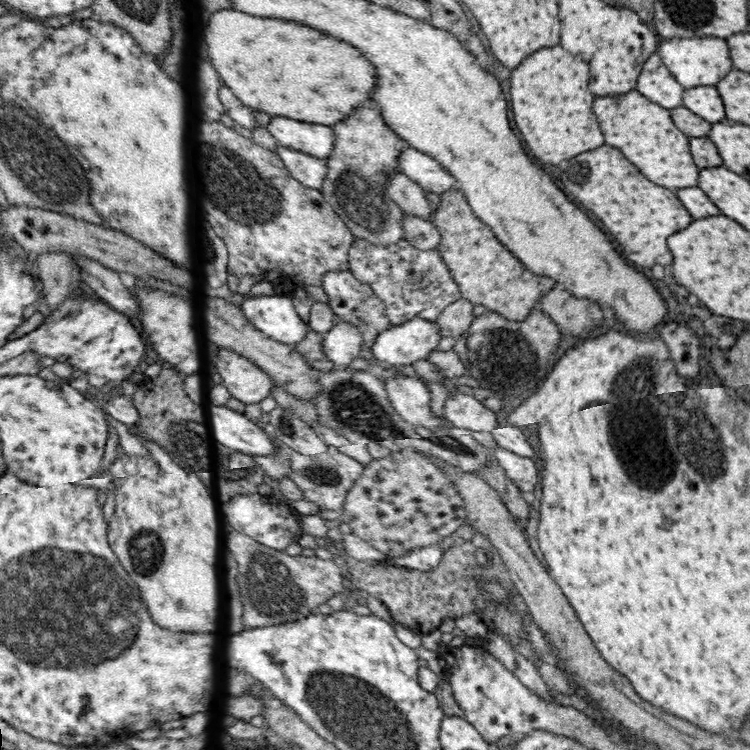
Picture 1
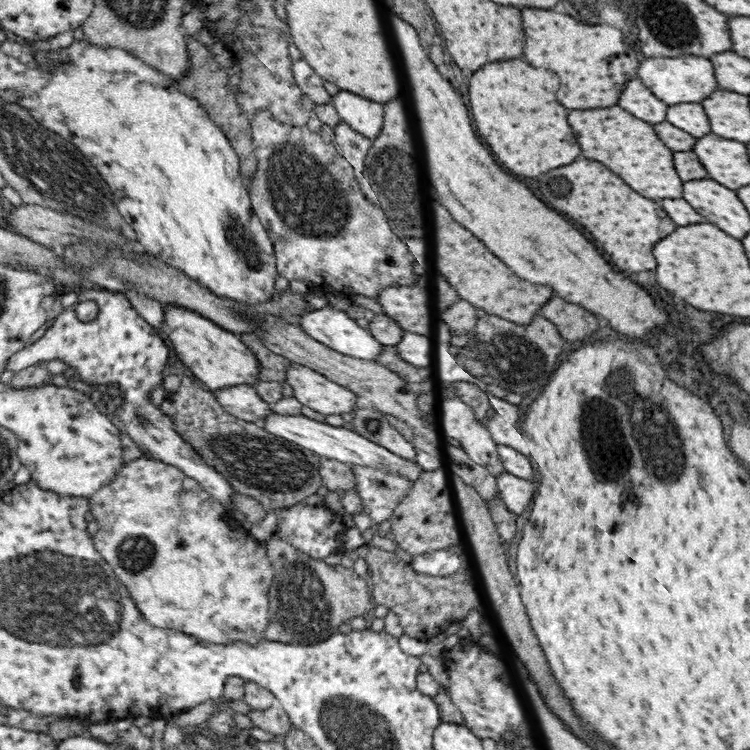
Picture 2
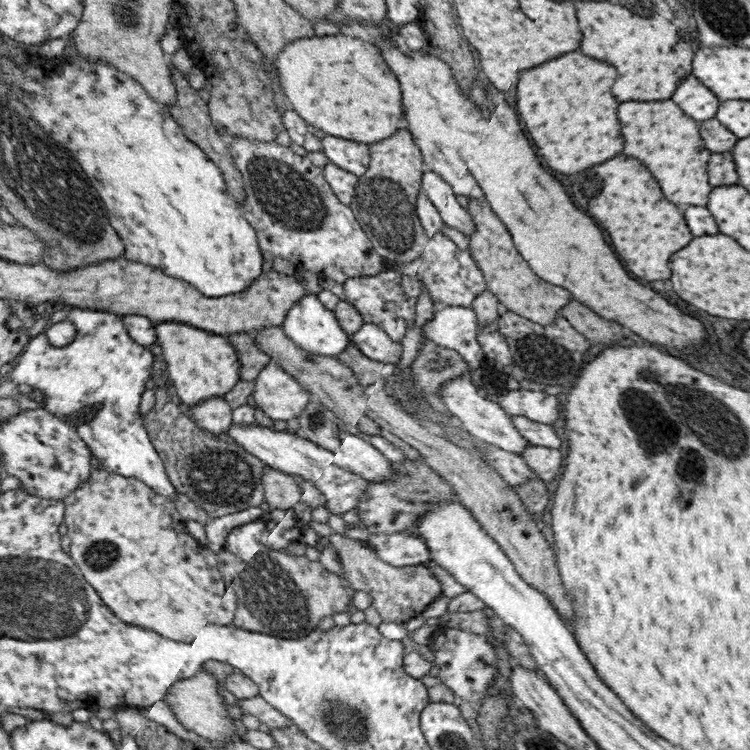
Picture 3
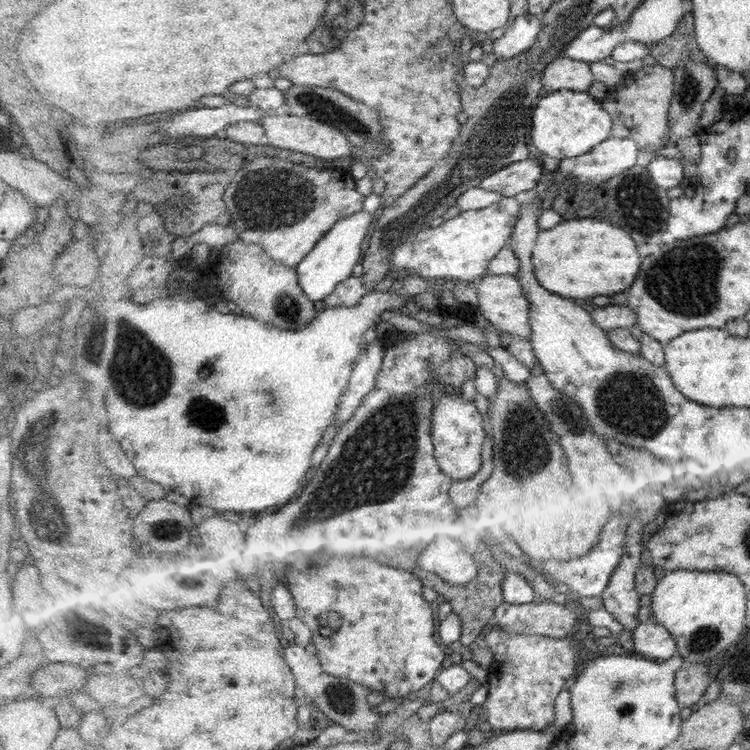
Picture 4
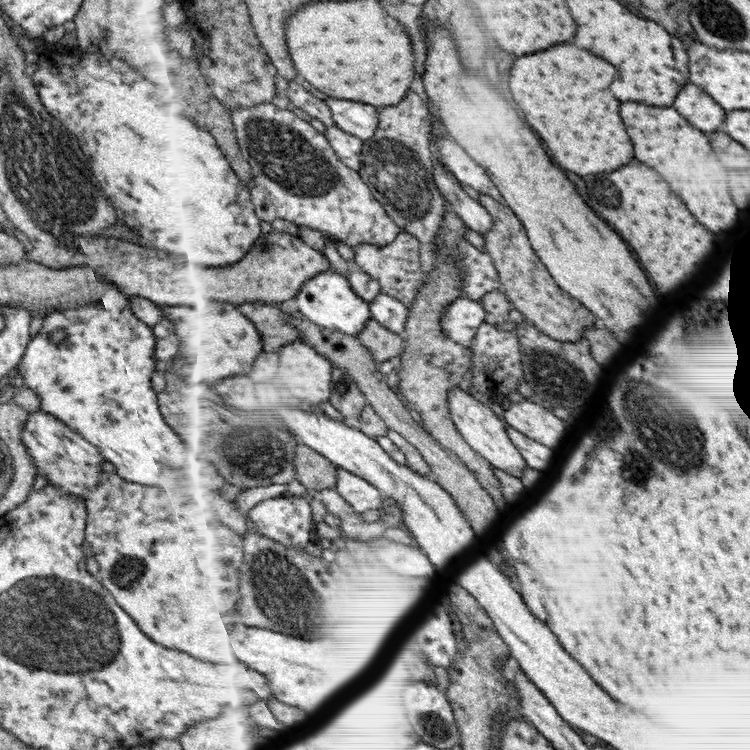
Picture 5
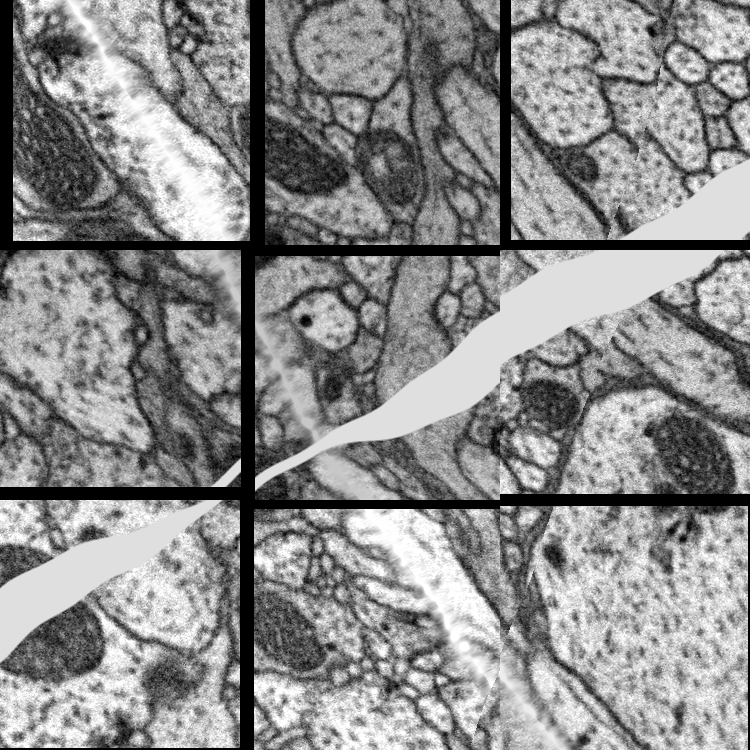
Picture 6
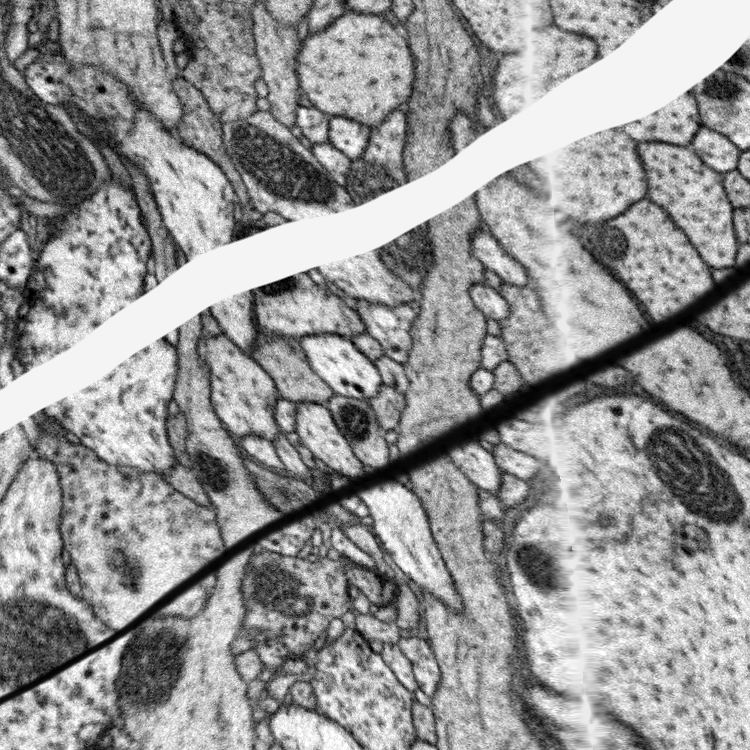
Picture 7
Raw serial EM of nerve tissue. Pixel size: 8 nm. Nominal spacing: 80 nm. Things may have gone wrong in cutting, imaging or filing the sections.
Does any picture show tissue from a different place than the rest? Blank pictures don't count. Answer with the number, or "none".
4

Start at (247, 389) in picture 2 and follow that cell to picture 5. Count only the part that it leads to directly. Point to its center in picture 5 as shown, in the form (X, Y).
(241, 392)

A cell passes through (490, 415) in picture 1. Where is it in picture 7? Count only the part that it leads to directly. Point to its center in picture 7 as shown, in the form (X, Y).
(526, 437)

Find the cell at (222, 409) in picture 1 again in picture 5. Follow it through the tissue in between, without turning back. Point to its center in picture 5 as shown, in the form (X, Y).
(430, 515)

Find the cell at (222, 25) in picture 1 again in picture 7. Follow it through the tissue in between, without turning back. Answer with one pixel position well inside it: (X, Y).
(360, 68)

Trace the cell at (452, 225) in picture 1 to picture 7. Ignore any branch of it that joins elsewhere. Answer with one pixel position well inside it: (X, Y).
(536, 353)

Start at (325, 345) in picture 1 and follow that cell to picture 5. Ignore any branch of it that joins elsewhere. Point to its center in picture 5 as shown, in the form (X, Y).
(386, 310)

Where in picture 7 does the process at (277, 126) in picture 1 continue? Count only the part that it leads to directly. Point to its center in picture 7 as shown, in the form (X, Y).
(351, 139)

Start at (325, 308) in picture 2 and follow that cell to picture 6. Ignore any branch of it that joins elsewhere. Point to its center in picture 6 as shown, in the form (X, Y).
(326, 318)

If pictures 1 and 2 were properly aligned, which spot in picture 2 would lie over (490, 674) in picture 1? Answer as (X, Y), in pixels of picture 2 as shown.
(489, 677)

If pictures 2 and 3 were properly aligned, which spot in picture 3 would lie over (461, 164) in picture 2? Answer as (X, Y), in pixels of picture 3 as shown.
(503, 159)

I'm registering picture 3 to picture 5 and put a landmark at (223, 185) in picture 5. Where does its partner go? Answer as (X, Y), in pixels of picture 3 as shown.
(227, 220)

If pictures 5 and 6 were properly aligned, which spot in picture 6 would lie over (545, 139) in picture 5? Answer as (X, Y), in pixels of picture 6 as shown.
(524, 112)

